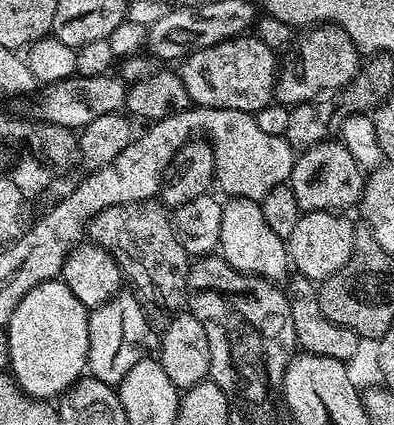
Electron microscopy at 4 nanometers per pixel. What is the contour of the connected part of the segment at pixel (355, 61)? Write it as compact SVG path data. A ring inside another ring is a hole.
M328 22L301 30L295 40L295 47L296 71L290 72L289 75L281 74L274 83L275 102L289 109L300 103L319 100L328 95L327 91L340 91L362 66L362 55L356 42L341 27Z

